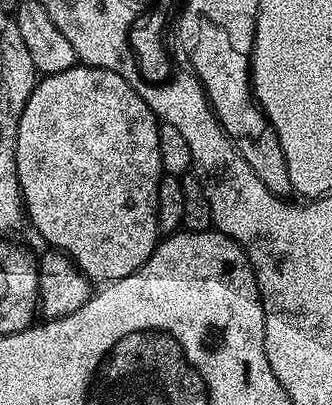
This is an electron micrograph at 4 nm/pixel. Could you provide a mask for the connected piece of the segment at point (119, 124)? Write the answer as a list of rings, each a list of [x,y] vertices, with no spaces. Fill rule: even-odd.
[[[77,64],[74,68],[66,68],[66,72],[43,75],[37,81],[34,92],[30,92],[30,100],[26,100],[26,108],[22,108],[22,116],[18,120],[18,144],[16,145],[16,171],[20,185],[20,197],[24,200],[27,221],[48,241],[49,247],[67,254],[75,262],[76,267],[91,278],[93,283],[107,284],[117,282],[130,276],[154,251],[158,241],[156,228],[156,201],[158,200],[158,184],[162,177],[160,157],[158,156],[158,132],[161,123],[151,108],[138,96],[135,86],[131,86],[122,76],[113,70],[103,70],[97,66]]]

